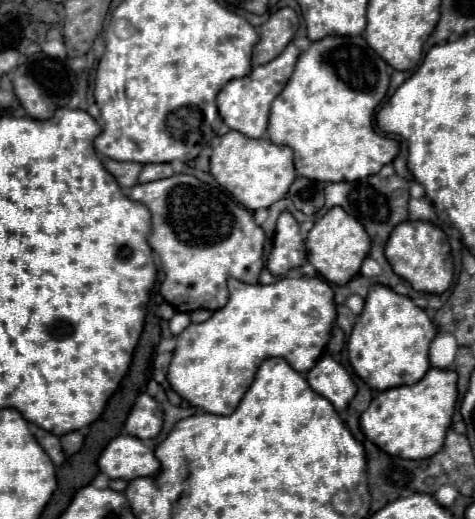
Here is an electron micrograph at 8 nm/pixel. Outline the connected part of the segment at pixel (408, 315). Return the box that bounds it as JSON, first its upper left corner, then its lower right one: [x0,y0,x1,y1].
[348,284,436,392]

